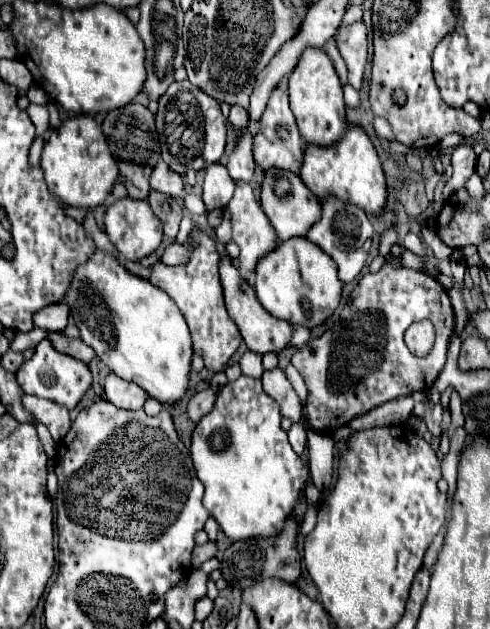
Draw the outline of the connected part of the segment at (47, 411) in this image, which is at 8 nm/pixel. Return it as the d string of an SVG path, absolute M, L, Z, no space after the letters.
M24 394L22 403L35 421L49 427L49 433L57 443L63 439L63 435L67 435L71 427L71 415L65 407L30 394Z

